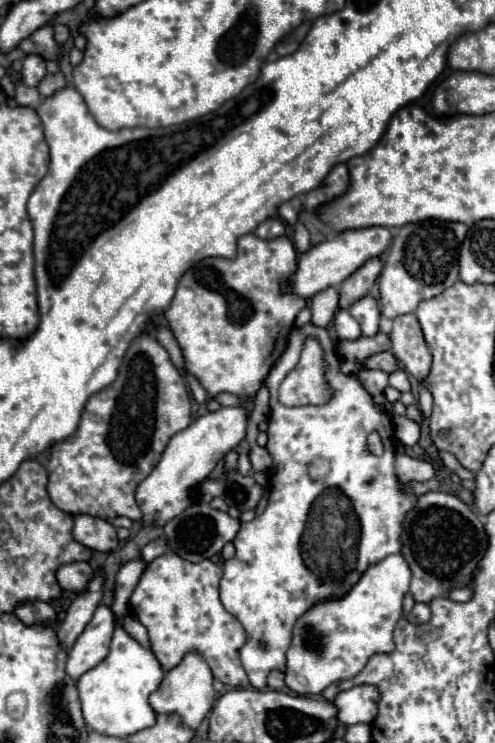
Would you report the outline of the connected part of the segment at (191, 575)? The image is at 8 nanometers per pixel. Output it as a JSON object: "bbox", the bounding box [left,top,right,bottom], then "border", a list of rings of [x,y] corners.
{"bbox":[130,553,250,687],"border":[[[174,553],[160,555],[148,563],[130,597],[130,611],[148,629],[152,653],[164,673],[174,669],[186,653],[198,653],[212,669],[214,677],[230,687],[250,687],[248,675],[240,663],[240,649],[248,633],[220,601],[222,567],[212,561],[188,563]]]}

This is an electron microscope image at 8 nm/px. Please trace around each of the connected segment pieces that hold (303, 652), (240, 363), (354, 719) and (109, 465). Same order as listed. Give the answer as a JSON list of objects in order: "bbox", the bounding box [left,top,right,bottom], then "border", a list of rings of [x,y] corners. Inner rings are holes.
[{"bbox":[284,553,412,695],"border":[[[400,553],[388,555],[384,561],[370,565],[362,573],[360,581],[352,585],[352,589],[344,597],[326,599],[308,609],[292,629],[292,643],[286,651],[286,671],[284,671],[286,685],[298,695],[318,695],[330,683],[356,677],[374,653],[390,653],[394,649],[392,631],[396,627],[396,621],[402,617],[402,599],[410,587],[410,577],[412,575],[408,563],[404,561],[402,555]]]},{"bbox":[164,233,306,397],"border":[[[248,233],[238,239],[238,255],[234,259],[210,257],[194,265],[178,281],[176,295],[170,307],[164,311],[164,317],[170,323],[170,329],[180,343],[182,355],[186,359],[186,369],[192,373],[210,397],[218,393],[234,393],[238,397],[254,397],[262,387],[272,365],[278,361],[286,349],[294,317],[306,301],[282,301],[280,281],[286,279],[296,269],[296,247],[288,237],[260,239],[254,233]]]},{"bbox":[332,685,378,727],"border":[[[360,685],[348,691],[340,691],[332,701],[338,709],[338,723],[344,727],[356,723],[372,723],[376,717],[376,703],[378,703],[378,689],[372,685]]]},{"bbox":[46,335,190,521],"border":[[[138,335],[124,355],[116,381],[104,391],[92,395],[84,407],[78,431],[52,447],[52,457],[46,465],[48,471],[48,495],[54,505],[70,515],[86,513],[92,517],[110,519],[126,515],[132,521],[140,519],[140,509],[134,501],[136,485],[148,477],[158,463],[168,439],[190,425],[190,397],[182,375],[172,365],[168,351],[156,341],[154,335]]]}]

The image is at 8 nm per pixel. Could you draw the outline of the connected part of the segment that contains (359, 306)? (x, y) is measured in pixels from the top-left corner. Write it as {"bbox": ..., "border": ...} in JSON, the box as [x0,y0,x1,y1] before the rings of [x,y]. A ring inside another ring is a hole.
{"bbox":[348,293,380,337],"border":[[[370,293],[364,295],[364,297],[360,297],[358,301],[354,301],[348,311],[360,323],[364,337],[372,337],[372,335],[378,333],[380,309],[378,309],[378,301]]]}

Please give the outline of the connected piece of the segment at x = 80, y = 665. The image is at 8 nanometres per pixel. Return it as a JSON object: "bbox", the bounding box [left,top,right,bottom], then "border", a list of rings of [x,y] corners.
{"bbox":[66,605,114,679],"border":[[[100,605],[92,621],[86,625],[82,635],[70,649],[66,669],[72,679],[78,679],[82,673],[98,665],[108,655],[112,633],[114,633],[114,613],[110,607]]]}

